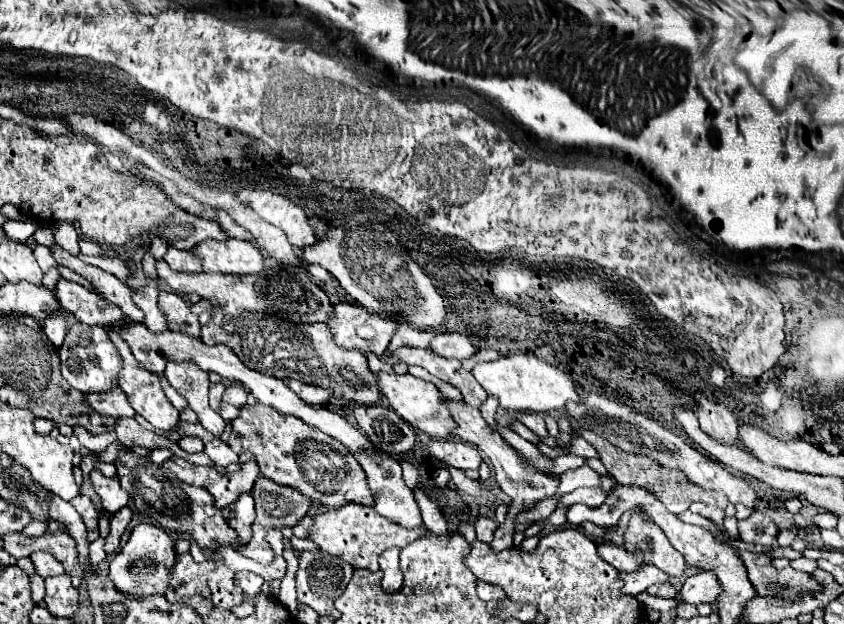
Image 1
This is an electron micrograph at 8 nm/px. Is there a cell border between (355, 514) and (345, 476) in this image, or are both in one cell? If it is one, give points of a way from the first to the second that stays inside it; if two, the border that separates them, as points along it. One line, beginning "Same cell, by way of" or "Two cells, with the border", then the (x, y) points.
Two cells, with the border (329, 510), (338, 509), (344, 507), (346, 504), (351, 503), (358, 503), (361, 505), (366, 505), (367, 507), (374, 508)

